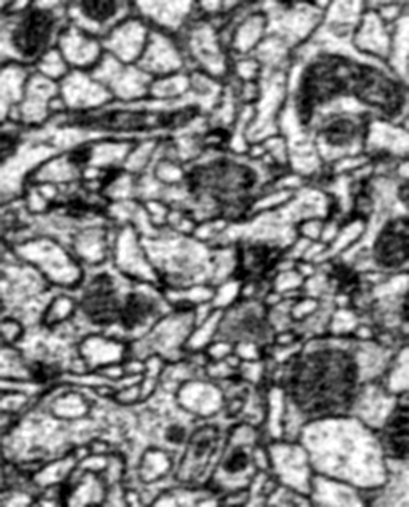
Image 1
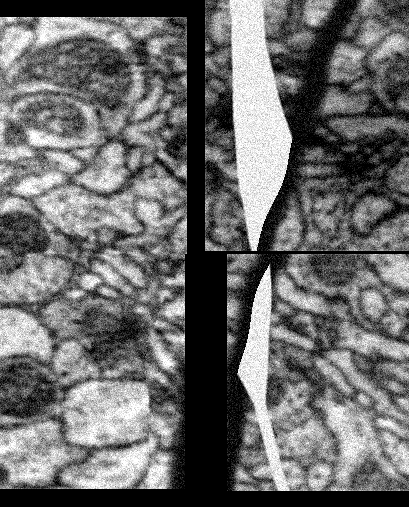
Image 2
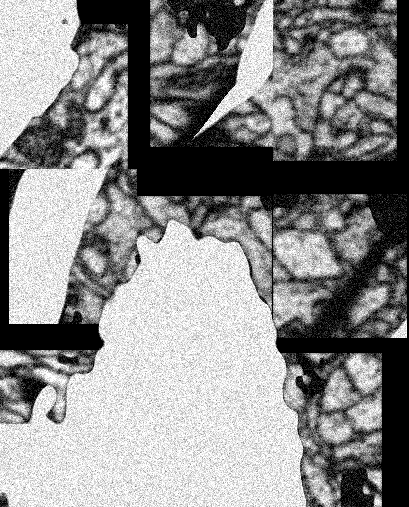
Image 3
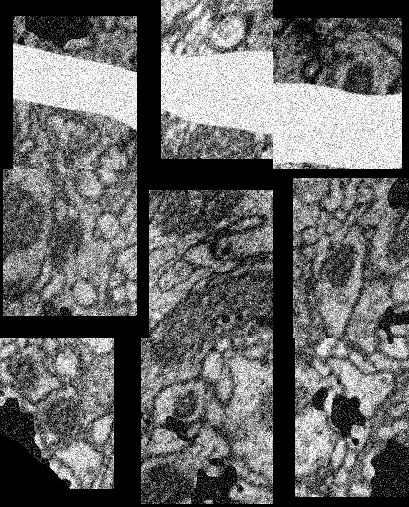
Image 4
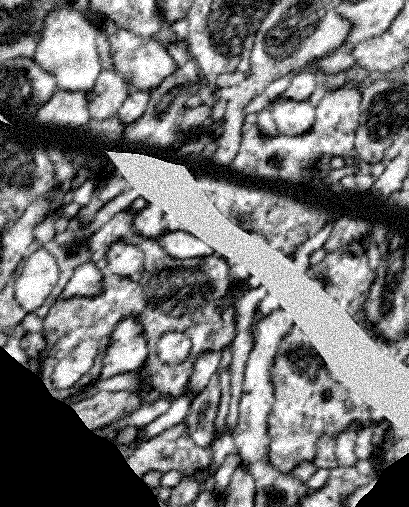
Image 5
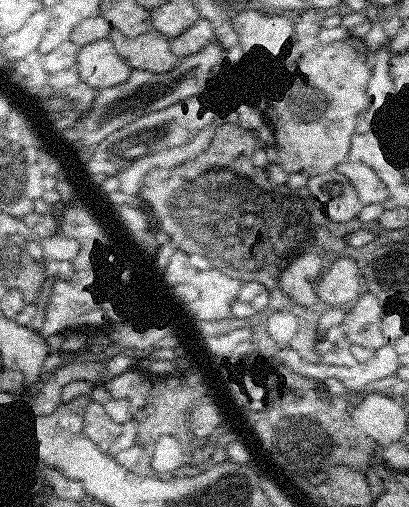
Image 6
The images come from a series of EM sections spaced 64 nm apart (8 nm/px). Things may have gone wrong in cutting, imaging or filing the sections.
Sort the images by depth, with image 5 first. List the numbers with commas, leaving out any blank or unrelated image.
5, 2, 1, 3, 4, 6

